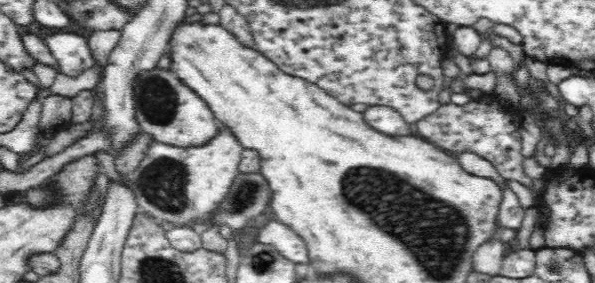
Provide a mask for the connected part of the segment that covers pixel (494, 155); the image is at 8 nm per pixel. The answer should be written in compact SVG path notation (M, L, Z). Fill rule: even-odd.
M484 95L463 106L451 102L441 105L437 111L417 120L415 128L417 128L417 136L445 148L445 151L451 151L453 154L463 152L463 150L477 152L479 156L491 162L503 178L532 187L533 179L525 176L523 165L521 165L524 151L522 138L518 131L519 119L519 115L507 111L491 96Z

